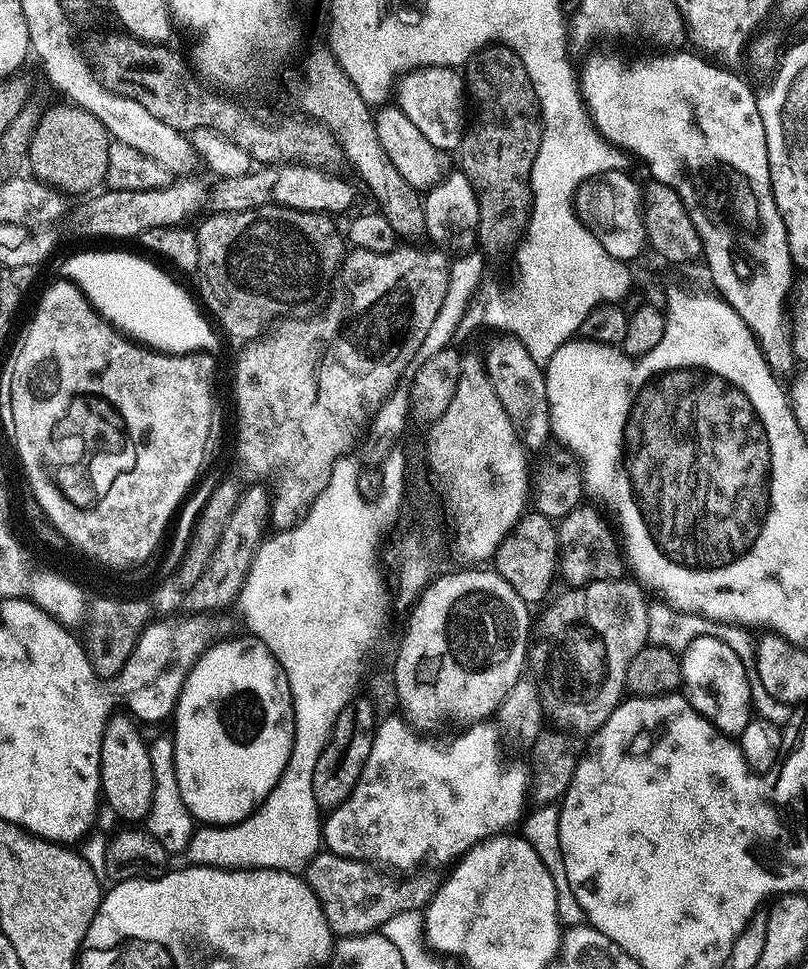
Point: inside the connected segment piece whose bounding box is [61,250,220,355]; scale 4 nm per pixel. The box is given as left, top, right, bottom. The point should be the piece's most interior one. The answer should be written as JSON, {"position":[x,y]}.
{"position":[131,293]}

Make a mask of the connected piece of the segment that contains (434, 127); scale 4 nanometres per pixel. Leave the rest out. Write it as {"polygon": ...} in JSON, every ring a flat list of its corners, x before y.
{"polygon":[[417,68,415,72,409,72,399,81,400,100,398,107,404,111,406,118,422,130,422,135,434,146,445,150,459,149,460,142,466,131,466,112,464,116,464,104,466,108,466,85,463,75,455,68]]}

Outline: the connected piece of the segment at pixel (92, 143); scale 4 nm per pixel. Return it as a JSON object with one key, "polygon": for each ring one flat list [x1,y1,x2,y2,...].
{"polygon":[[59,102,53,108,48,108,40,116,36,129,26,140,26,156,28,152,28,164,32,167,31,175,37,180,43,180,50,187,65,194,71,192,88,192,99,189,103,183,104,171,106,170,106,150,110,143,110,137,106,126,94,118,86,110,82,110,77,104,71,102]]}

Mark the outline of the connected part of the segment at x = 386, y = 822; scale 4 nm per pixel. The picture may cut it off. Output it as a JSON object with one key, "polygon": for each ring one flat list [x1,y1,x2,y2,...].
{"polygon":[[403,715,388,716,376,726,370,754,360,771,352,792,322,820,322,844,336,856,358,860,369,866,381,864,411,873,429,856,436,864,460,859,475,844,490,836,502,836,521,823,526,815,524,799,530,796,530,768,520,760,507,760,500,745,501,729,492,722,472,722,465,732,449,740,419,736]]}

